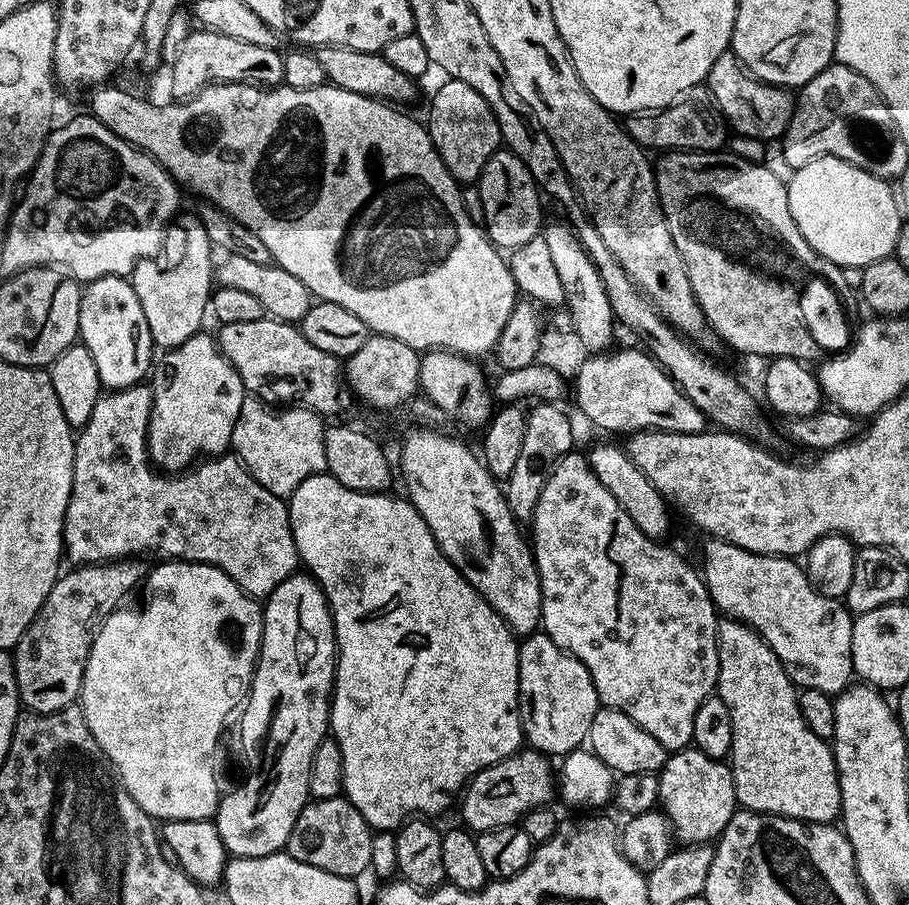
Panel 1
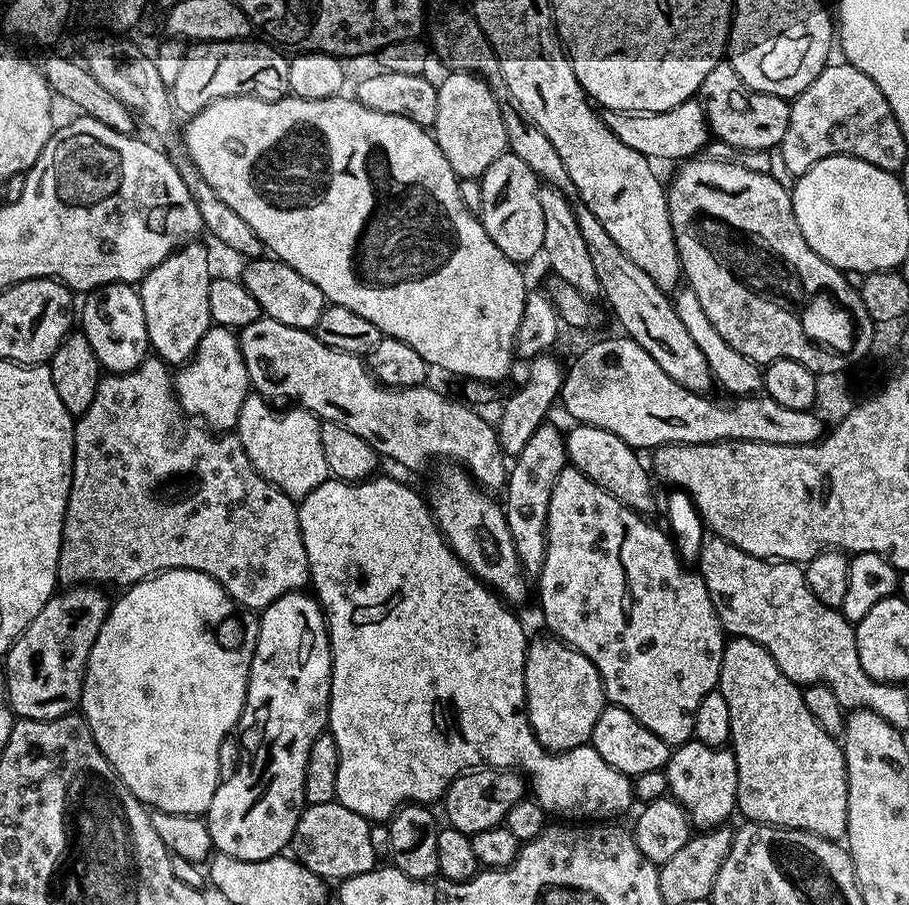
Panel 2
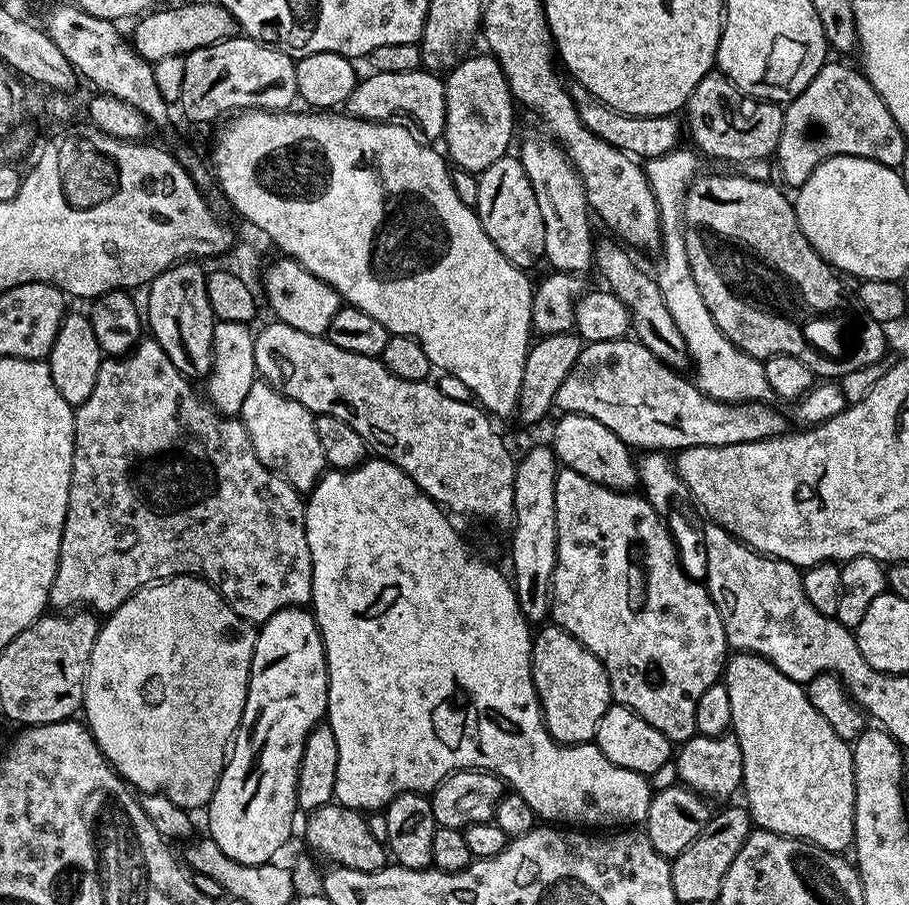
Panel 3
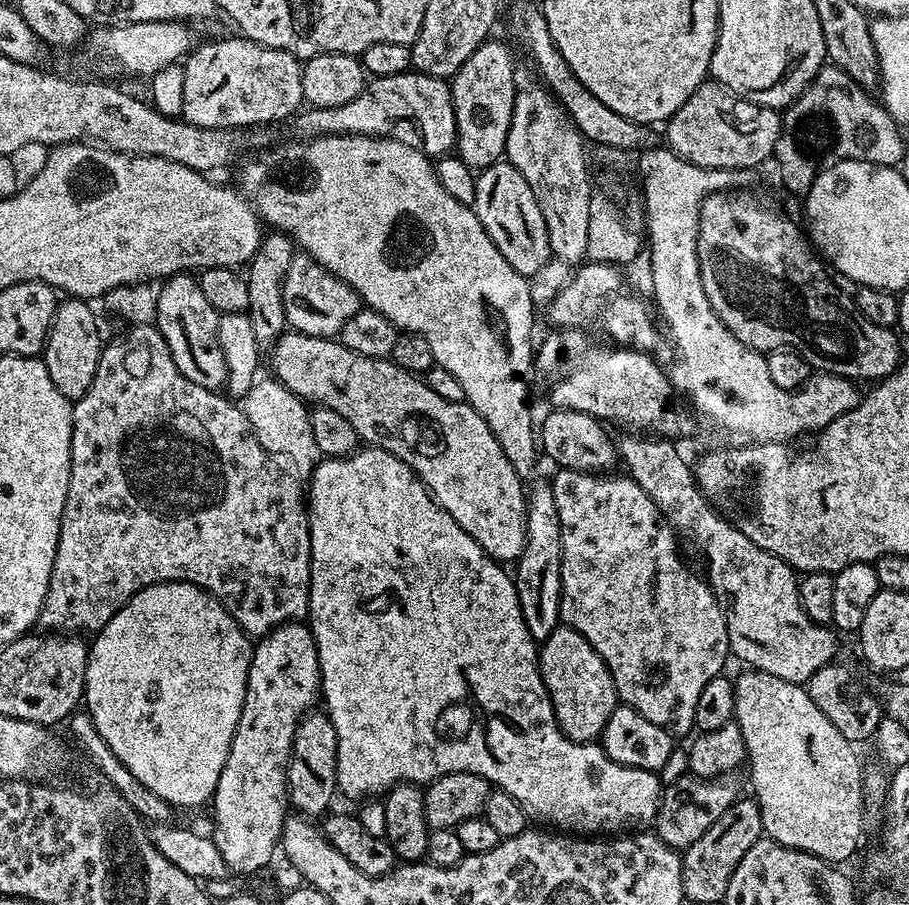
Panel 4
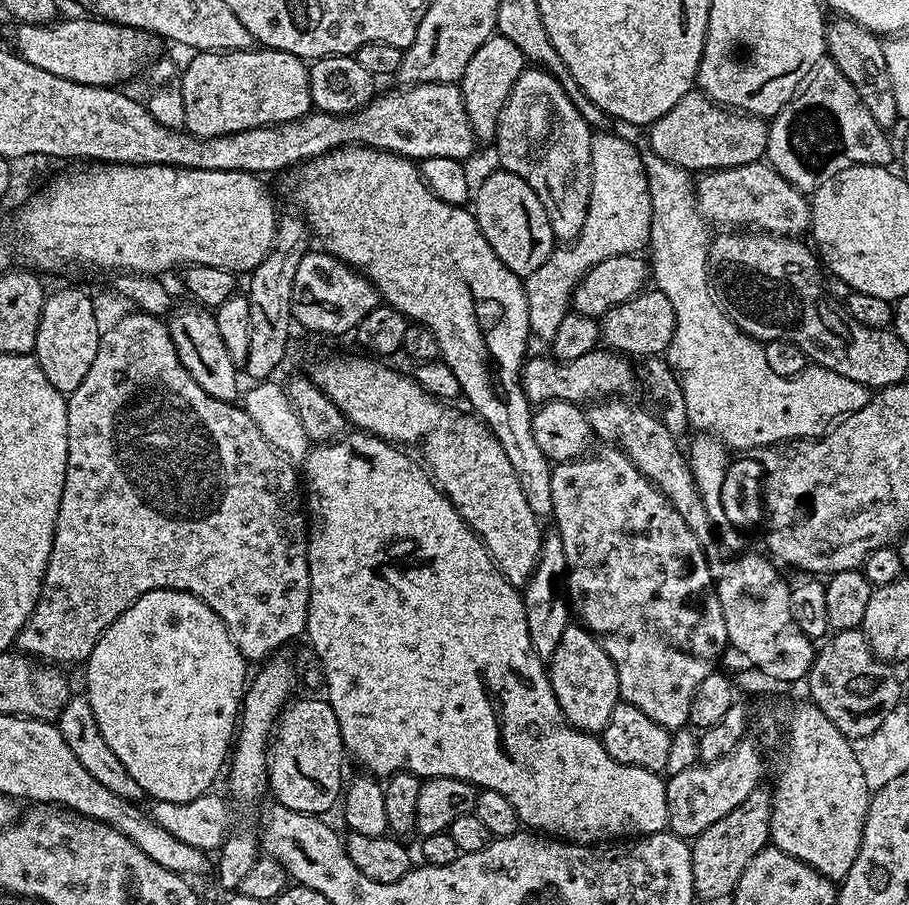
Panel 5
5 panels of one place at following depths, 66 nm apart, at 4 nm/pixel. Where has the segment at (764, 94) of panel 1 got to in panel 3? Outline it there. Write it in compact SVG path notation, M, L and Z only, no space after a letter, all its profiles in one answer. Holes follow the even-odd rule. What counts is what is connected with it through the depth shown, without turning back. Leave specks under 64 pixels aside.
M719 70L709 72L698 82L688 99L687 112L686 132L692 135L691 143L705 157L733 160L740 166L750 160L768 160L776 151L784 125L784 108L779 103L745 96Z

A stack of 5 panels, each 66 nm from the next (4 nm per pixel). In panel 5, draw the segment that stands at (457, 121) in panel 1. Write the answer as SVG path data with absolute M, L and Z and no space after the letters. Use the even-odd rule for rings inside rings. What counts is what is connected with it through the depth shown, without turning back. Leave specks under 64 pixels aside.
M493 34L477 53L470 58L469 65L458 82L460 97L464 100L464 109L468 125L477 141L495 141L500 126L500 115L510 98L511 88L520 72L526 68L526 58L510 38Z

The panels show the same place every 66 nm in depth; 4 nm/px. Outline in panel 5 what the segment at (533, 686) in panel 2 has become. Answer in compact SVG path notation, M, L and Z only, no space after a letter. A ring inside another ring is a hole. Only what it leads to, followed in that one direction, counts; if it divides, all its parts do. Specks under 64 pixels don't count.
M569 623L558 638L558 646L547 661L546 671L561 714L572 728L583 733L603 733L614 706L621 703L622 697L616 667L599 639L579 623Z

